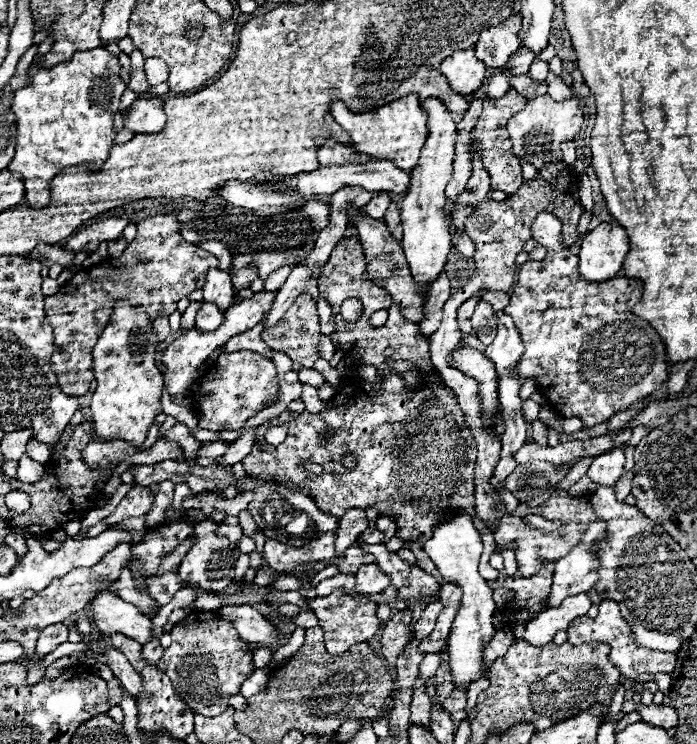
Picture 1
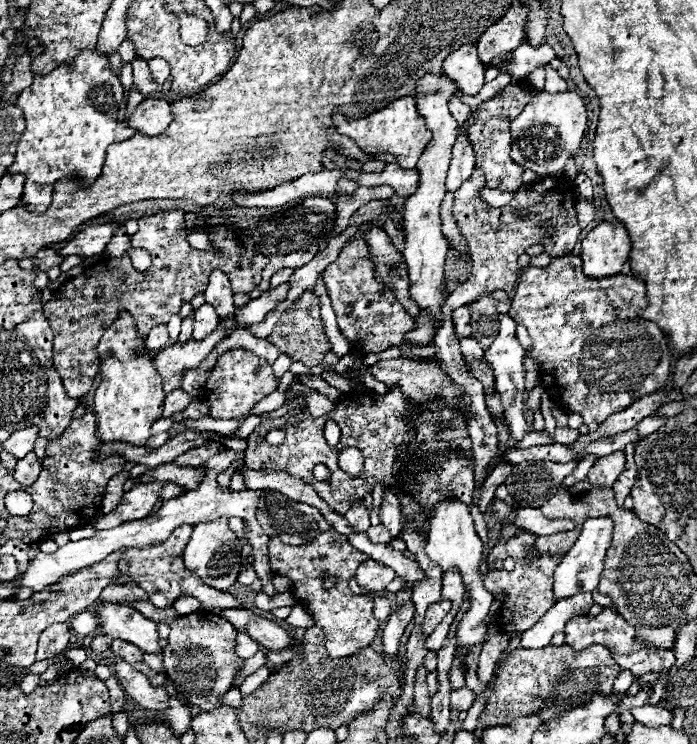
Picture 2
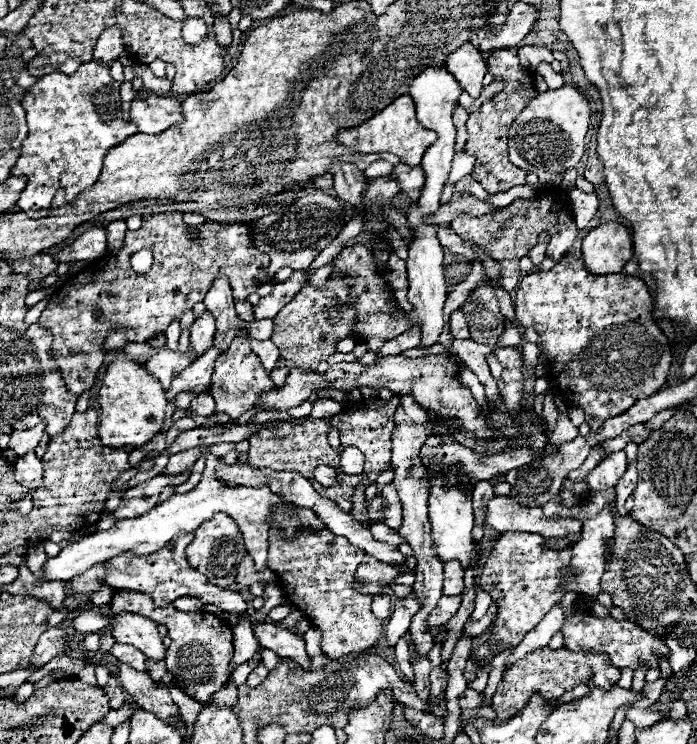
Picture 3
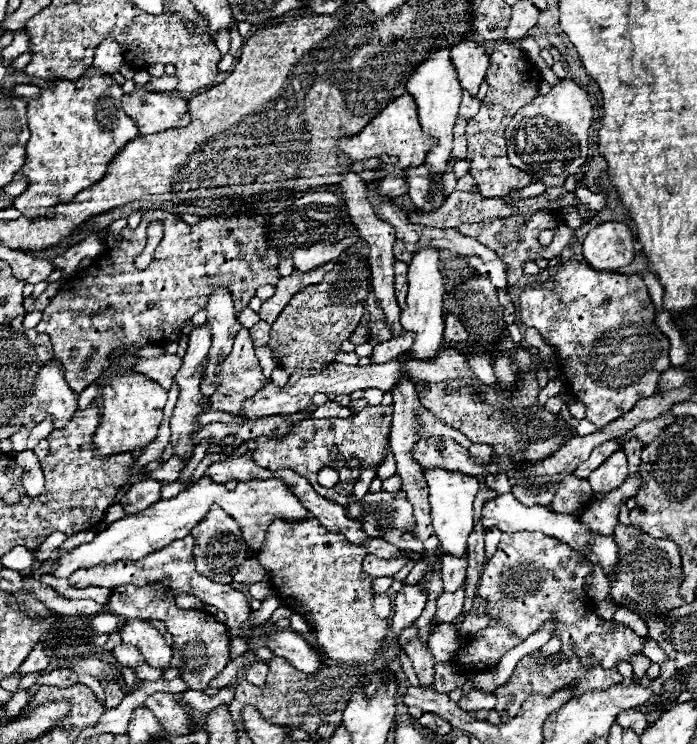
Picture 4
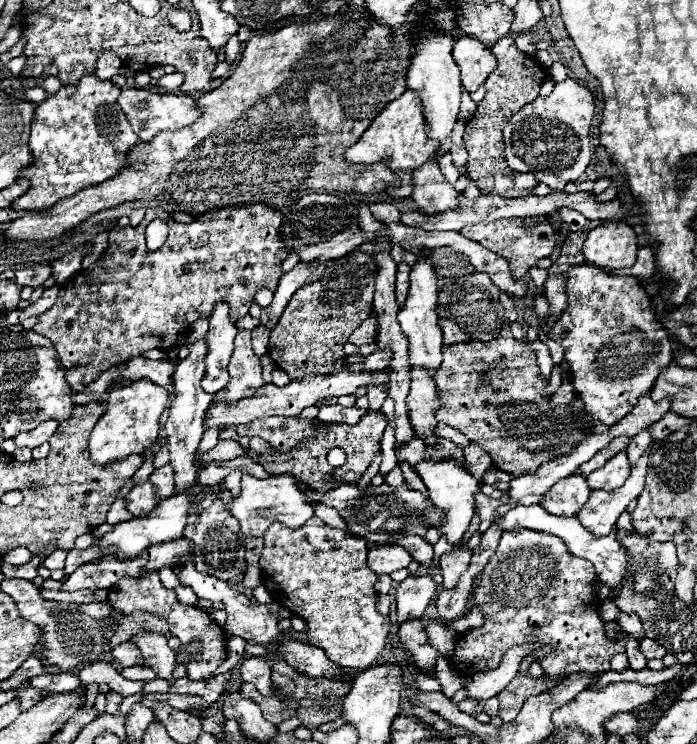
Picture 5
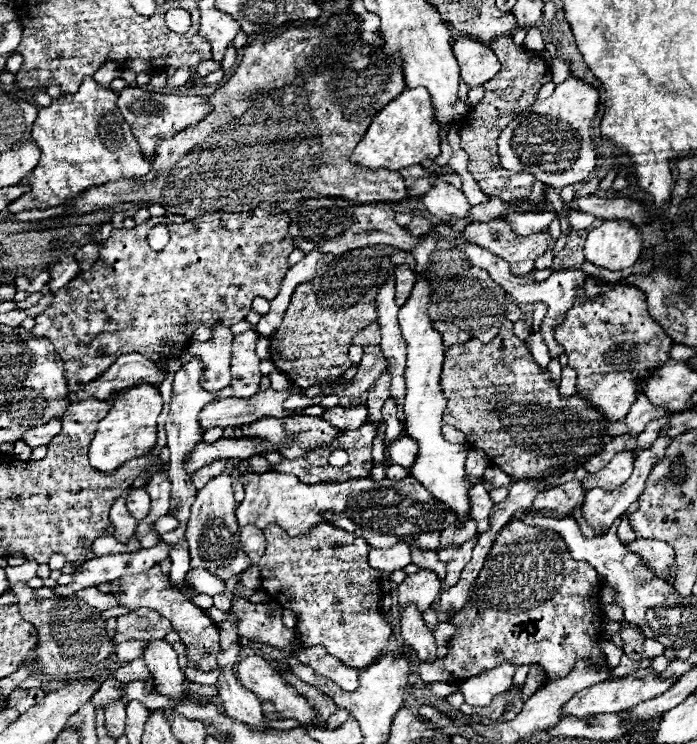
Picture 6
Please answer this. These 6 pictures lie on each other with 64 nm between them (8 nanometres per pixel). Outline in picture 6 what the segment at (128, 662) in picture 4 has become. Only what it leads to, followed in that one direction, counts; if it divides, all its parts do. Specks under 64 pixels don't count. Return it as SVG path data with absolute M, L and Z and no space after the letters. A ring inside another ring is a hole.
M126 640L126 642L116 646L116 656L122 662L132 662L132 660L136 660L144 652L144 646L146 646L144 640Z

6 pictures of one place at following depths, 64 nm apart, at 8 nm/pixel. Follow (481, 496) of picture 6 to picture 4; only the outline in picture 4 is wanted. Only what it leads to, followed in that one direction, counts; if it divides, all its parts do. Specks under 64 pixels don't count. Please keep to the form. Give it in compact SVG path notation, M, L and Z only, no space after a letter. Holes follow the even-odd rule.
M500 494L494 500L486 500L482 506L482 526L484 528L492 528L496 526L502 532L520 532L520 530L528 530L528 532L542 532L548 534L552 538L558 538L562 542L566 542L568 546L572 546L572 550L576 552L584 552L588 556L590 562L600 564L600 568L604 570L604 574L612 580L616 578L616 566L620 562L618 556L618 546L614 542L612 536L598 536L592 534L588 530L588 526L584 526L576 516L568 516L568 514L556 514L552 510L548 510L546 506L522 506L512 494Z

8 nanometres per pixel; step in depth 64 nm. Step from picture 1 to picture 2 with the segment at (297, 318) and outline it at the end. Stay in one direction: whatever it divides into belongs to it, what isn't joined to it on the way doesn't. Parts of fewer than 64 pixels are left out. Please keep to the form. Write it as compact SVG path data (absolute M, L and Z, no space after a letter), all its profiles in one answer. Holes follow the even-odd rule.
M306 290L296 302L292 302L284 310L278 324L274 326L272 334L266 340L272 342L282 354L288 354L292 362L302 362L308 368L320 364L324 360L326 352L330 350L330 342L328 342L326 334L324 334L324 322L322 322L322 316L320 316L318 296L312 290Z

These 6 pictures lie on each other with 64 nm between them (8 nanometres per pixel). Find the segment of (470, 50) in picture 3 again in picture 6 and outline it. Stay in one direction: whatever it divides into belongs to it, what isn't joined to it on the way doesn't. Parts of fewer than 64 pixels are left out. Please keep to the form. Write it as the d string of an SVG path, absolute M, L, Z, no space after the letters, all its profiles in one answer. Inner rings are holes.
M456 38L456 42L452 44L452 52L460 64L460 74L470 88L488 82L496 76L496 72L500 72L496 54L476 38Z

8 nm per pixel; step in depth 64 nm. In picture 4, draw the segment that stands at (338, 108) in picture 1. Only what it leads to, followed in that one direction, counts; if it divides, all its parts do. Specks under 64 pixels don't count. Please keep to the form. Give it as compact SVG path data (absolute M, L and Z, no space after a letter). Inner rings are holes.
M406 92L400 98L396 98L388 108L384 108L382 114L378 114L360 134L352 138L344 138L338 142L340 150L354 162L368 160L368 158L380 158L382 154L396 156L396 170L404 168L416 168L424 164L424 158L428 156L428 150L436 144L436 138L422 132L422 126L418 122L418 108L416 100Z

